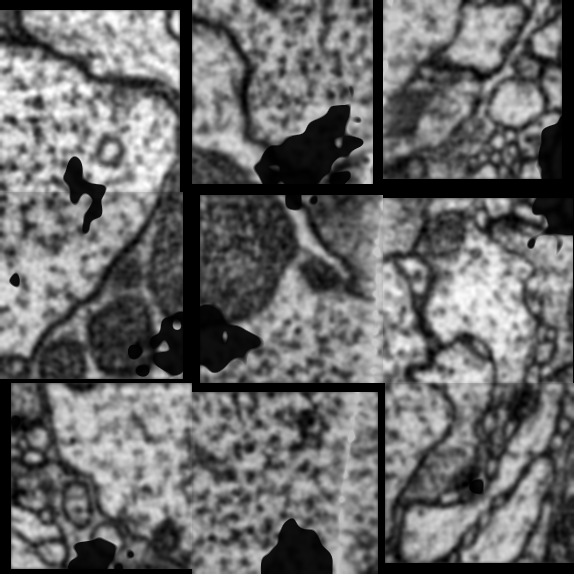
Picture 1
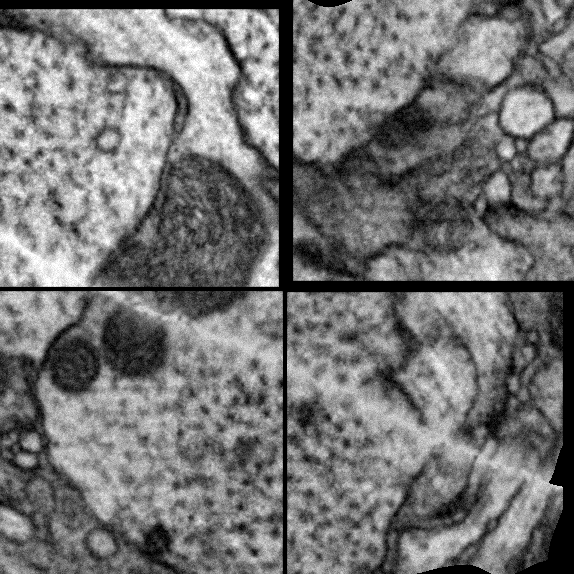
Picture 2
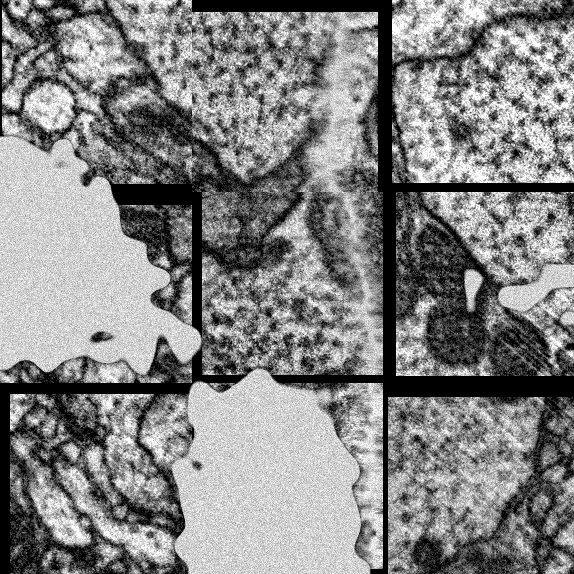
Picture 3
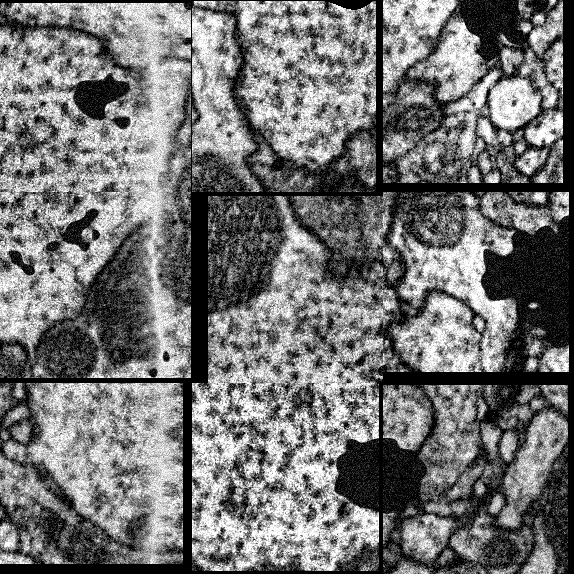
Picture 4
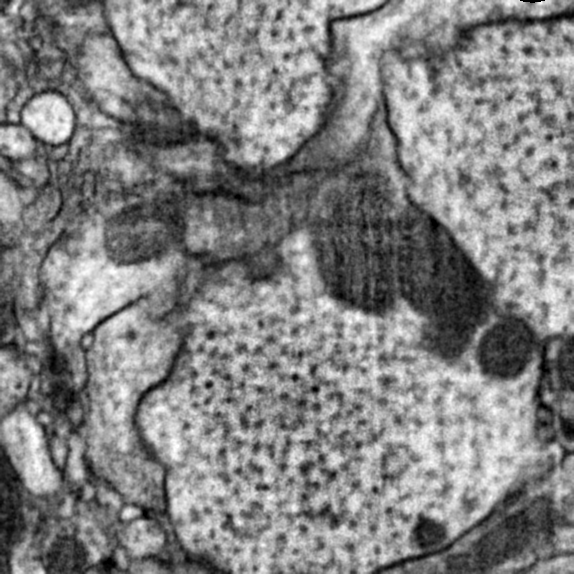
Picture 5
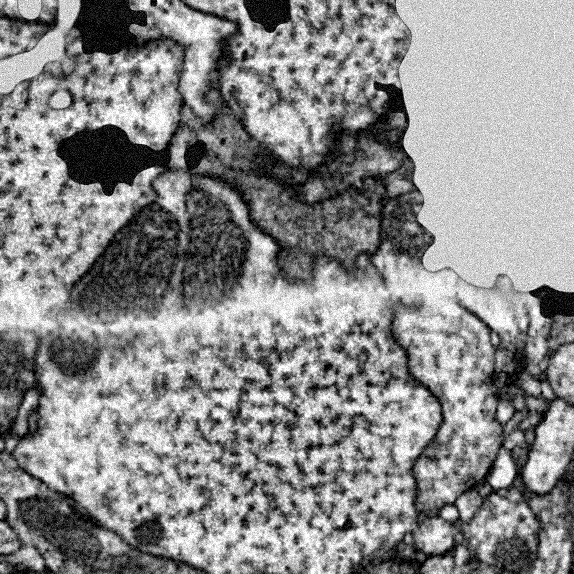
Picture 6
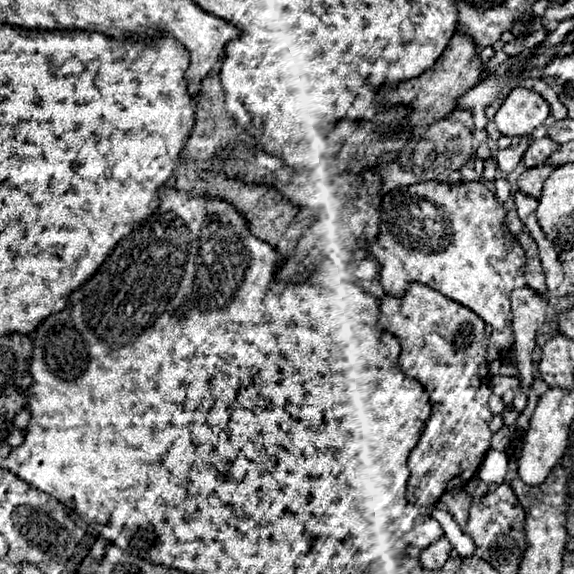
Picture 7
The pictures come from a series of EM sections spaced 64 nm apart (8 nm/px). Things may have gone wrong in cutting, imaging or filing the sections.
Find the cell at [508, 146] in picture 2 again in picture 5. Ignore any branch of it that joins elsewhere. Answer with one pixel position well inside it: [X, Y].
[80, 138]

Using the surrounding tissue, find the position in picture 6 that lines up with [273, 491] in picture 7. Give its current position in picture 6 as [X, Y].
[277, 484]

